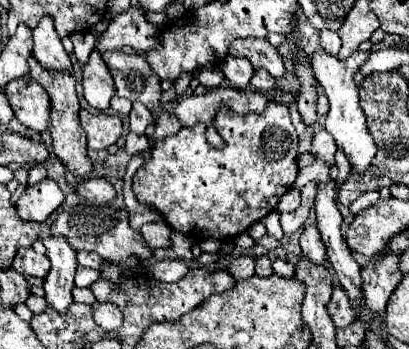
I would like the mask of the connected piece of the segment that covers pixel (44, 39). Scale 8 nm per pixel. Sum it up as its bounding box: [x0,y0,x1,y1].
[33,18,71,70]

